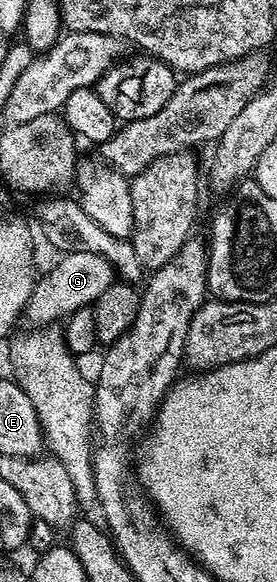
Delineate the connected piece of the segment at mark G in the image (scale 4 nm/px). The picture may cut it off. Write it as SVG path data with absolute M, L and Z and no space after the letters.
M73 252L63 254L60 259L44 278L42 275L35 283L27 307L21 315L22 321L27 321L30 325L28 327L50 326L67 319L70 314L77 312L77 308L93 307L97 296L101 296L101 292L105 292L105 288L109 288L117 280L116 267L105 260L105 256L97 256L97 252Z

